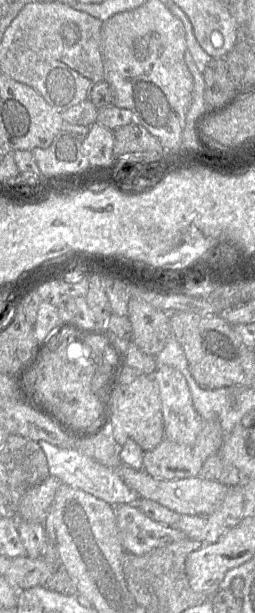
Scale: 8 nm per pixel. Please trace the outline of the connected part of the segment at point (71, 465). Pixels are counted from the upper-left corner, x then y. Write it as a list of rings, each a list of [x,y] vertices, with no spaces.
[[[44,440],[38,441],[45,453],[51,476],[58,478],[63,484],[81,489],[111,505],[122,503],[134,504],[138,501],[137,492],[129,488],[119,475],[93,457],[76,448],[60,448]]]

